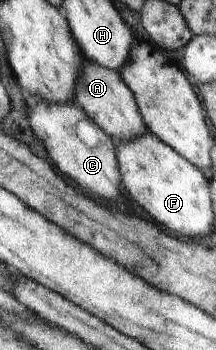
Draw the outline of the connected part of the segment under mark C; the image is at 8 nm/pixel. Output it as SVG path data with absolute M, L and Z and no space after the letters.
M41 96L31 97L27 107L27 119L29 125L33 129L33 133L47 145L47 153L51 155L53 163L57 165L57 169L67 175L69 179L73 179L77 185L81 185L85 191L97 193L99 197L105 199L113 199L117 195L117 191L122 191L122 183L120 182L120 171L116 156L115 140L107 135L94 121L91 119L81 106L77 105L75 101L66 102L51 102L43 99Z

